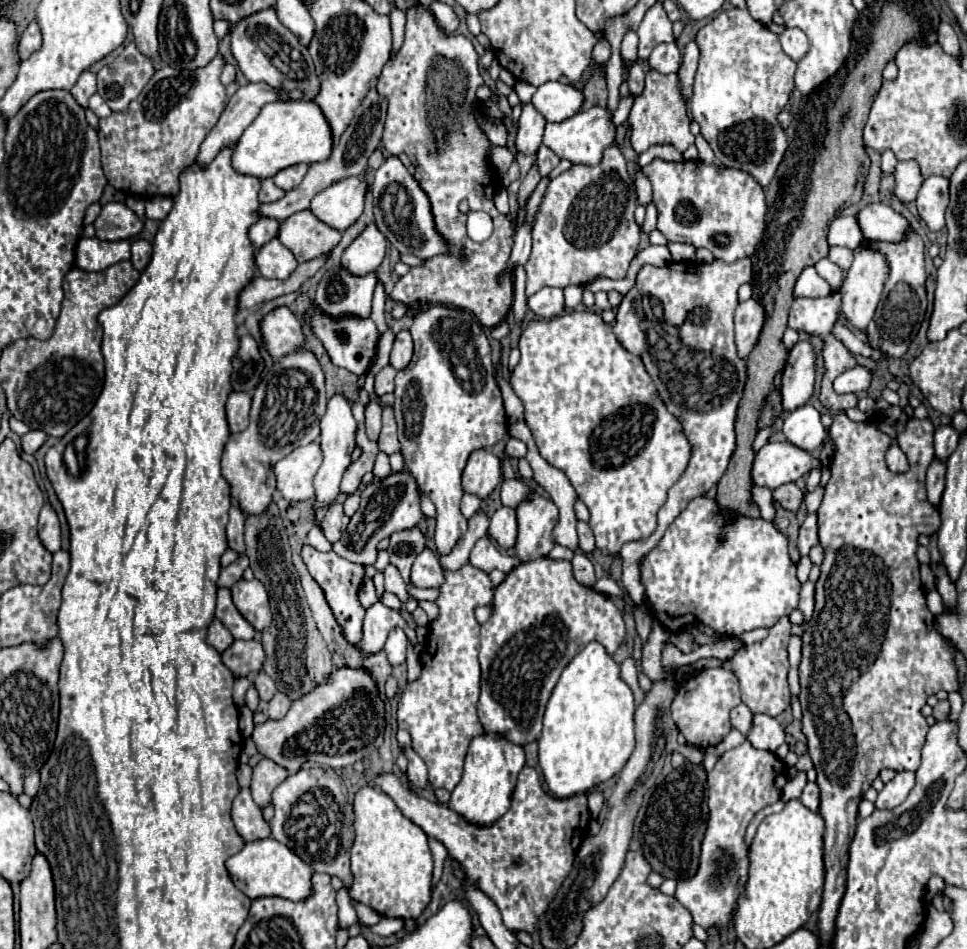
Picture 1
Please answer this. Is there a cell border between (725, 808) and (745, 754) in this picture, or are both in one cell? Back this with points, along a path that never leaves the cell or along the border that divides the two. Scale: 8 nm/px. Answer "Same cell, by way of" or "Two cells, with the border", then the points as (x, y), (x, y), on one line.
Same cell, by way of (741, 785)

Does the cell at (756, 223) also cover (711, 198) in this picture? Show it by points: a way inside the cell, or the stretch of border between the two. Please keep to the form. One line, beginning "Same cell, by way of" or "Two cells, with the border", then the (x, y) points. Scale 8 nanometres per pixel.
Same cell, by way of (734, 208)

